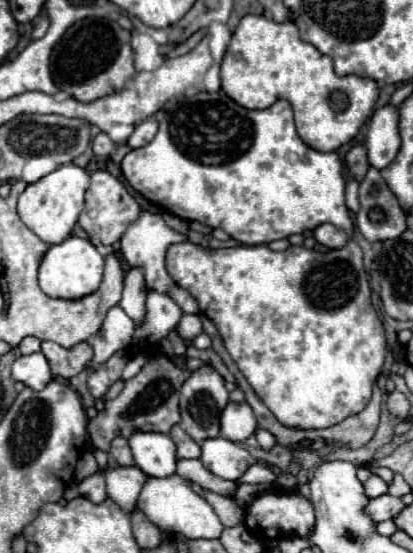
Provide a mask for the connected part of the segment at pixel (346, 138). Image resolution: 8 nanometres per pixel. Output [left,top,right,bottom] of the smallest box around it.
[222,16,378,152]

